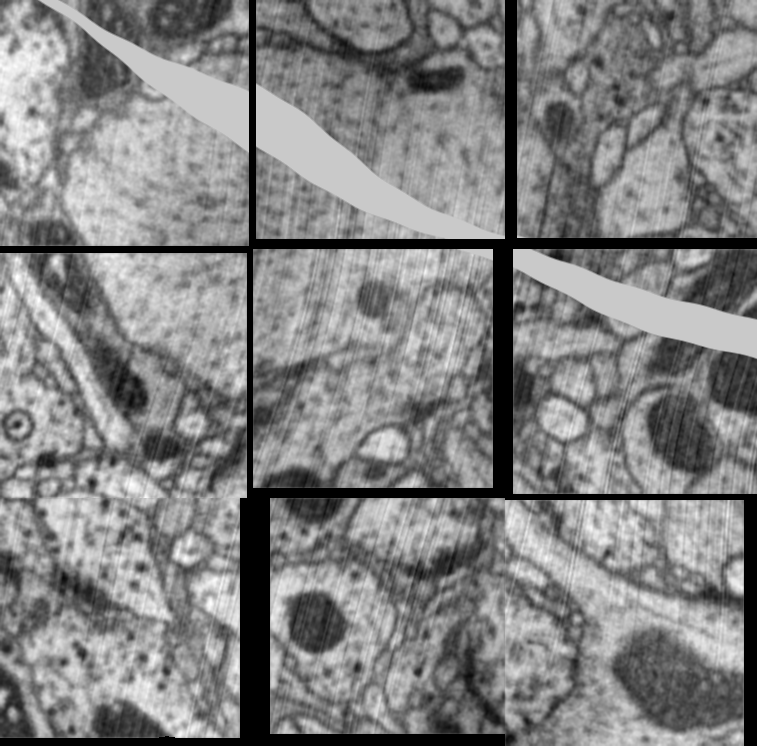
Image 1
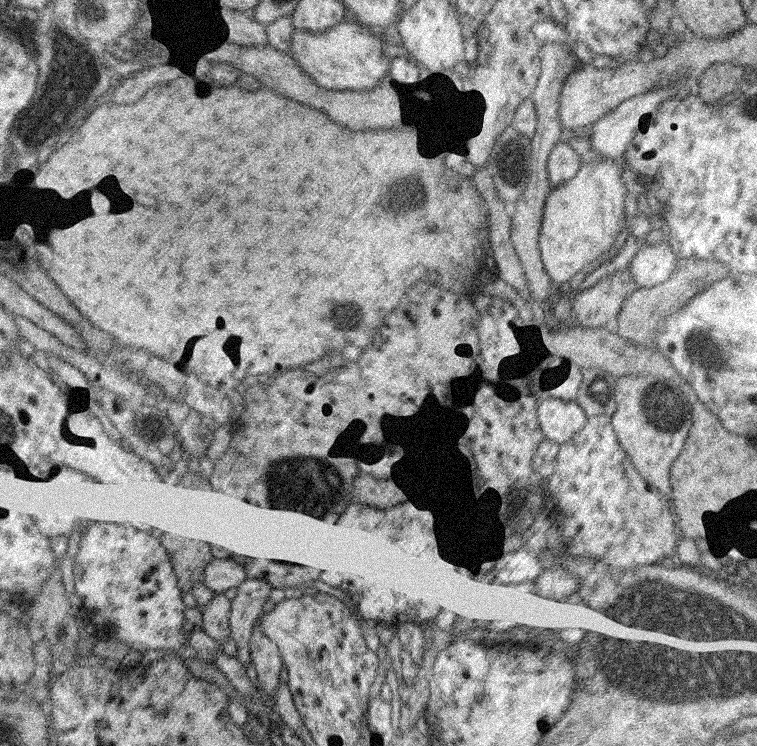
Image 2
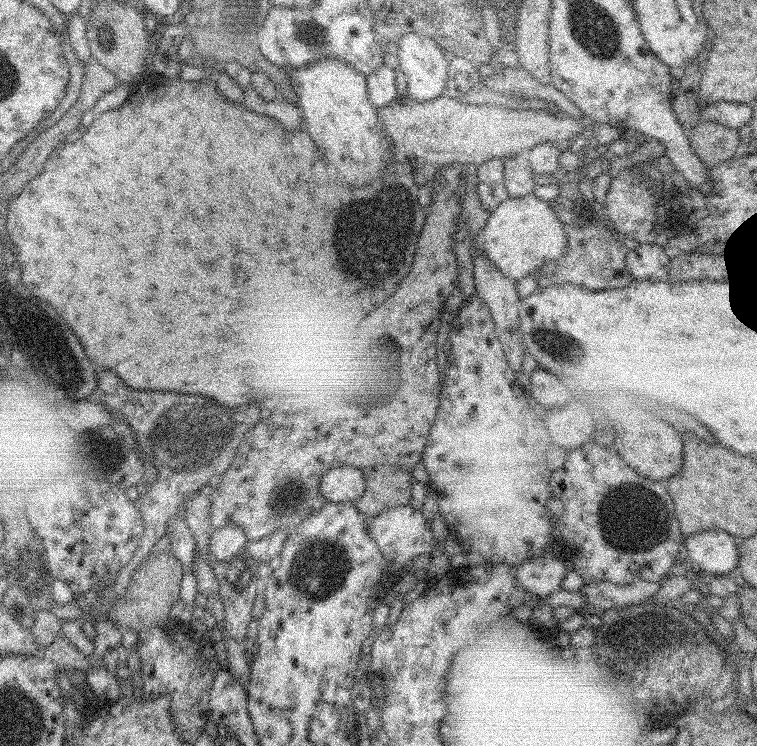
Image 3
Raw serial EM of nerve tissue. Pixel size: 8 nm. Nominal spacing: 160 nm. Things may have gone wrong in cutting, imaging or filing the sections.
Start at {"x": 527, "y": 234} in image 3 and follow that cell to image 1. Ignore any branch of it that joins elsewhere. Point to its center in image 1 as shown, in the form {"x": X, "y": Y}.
{"x": 649, "y": 196}

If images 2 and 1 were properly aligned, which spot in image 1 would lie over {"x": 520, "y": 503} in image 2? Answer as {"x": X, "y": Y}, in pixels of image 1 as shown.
{"x": 528, "y": 488}

